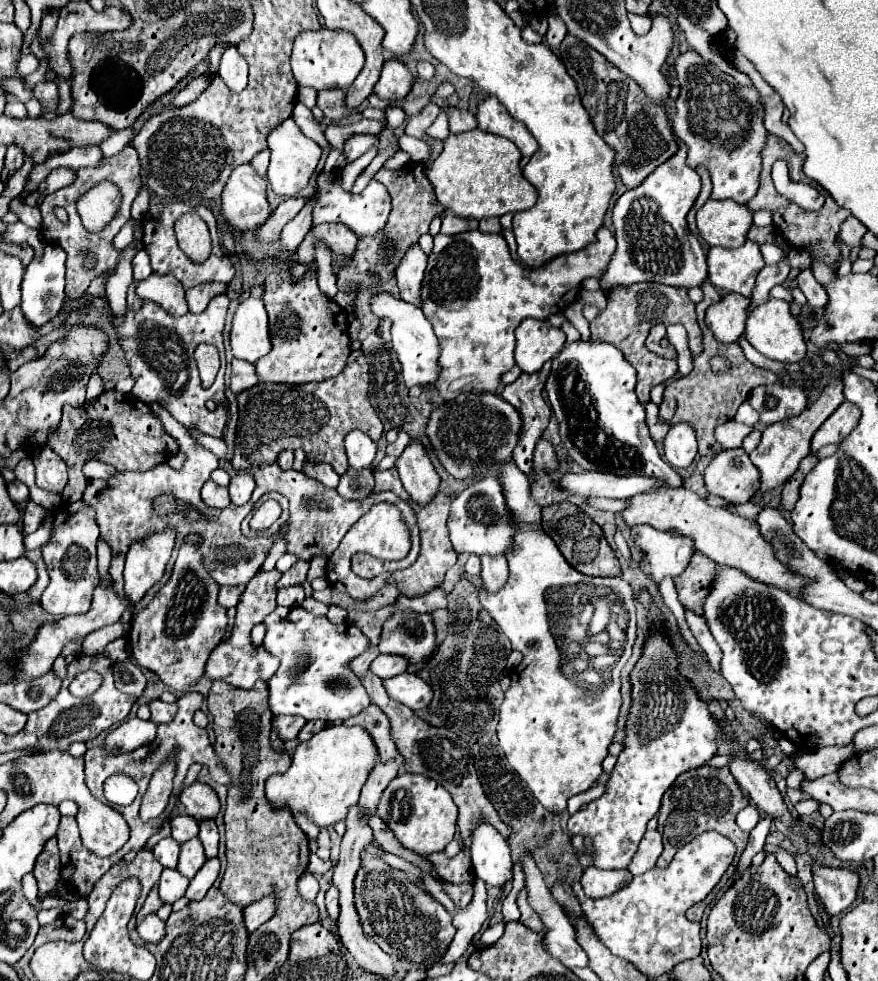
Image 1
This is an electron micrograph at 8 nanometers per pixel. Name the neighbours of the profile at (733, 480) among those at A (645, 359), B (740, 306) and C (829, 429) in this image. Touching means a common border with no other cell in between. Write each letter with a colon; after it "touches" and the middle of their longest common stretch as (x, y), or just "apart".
A: apart
B: apart
C: apart

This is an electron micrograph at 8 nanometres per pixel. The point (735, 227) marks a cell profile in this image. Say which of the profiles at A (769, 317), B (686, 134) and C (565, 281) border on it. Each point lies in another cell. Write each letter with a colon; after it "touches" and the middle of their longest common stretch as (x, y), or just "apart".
A: apart
B: touches (728, 199)
C: apart

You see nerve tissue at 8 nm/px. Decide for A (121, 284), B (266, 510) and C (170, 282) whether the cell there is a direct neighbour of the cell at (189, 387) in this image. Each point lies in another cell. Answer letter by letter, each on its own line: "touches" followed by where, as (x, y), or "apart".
A: touches (119, 315)
B: apart
C: touches (165, 309)

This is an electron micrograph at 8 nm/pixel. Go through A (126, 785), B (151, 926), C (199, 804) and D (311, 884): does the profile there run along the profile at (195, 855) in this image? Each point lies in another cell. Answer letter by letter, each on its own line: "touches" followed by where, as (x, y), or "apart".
A: apart
B: apart
C: apart
D: apart

